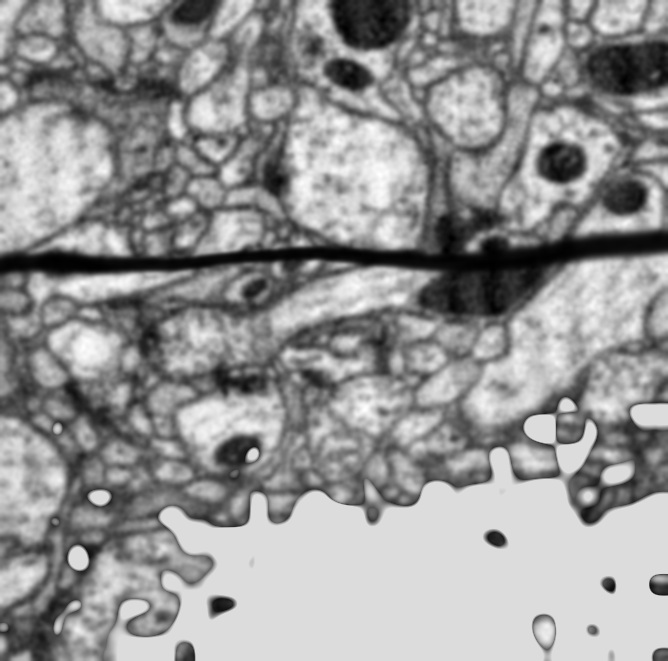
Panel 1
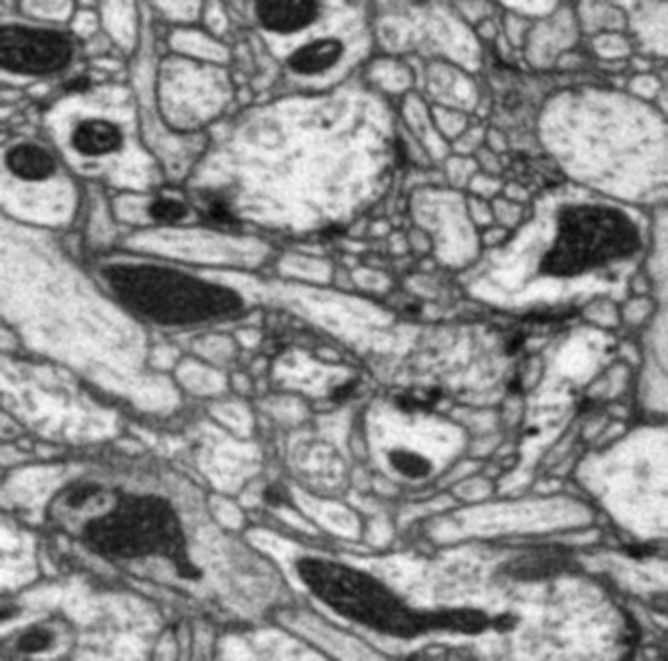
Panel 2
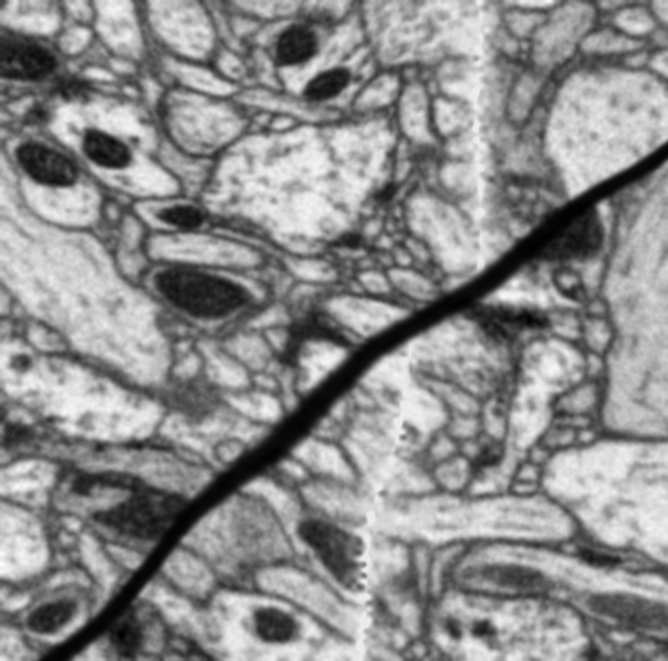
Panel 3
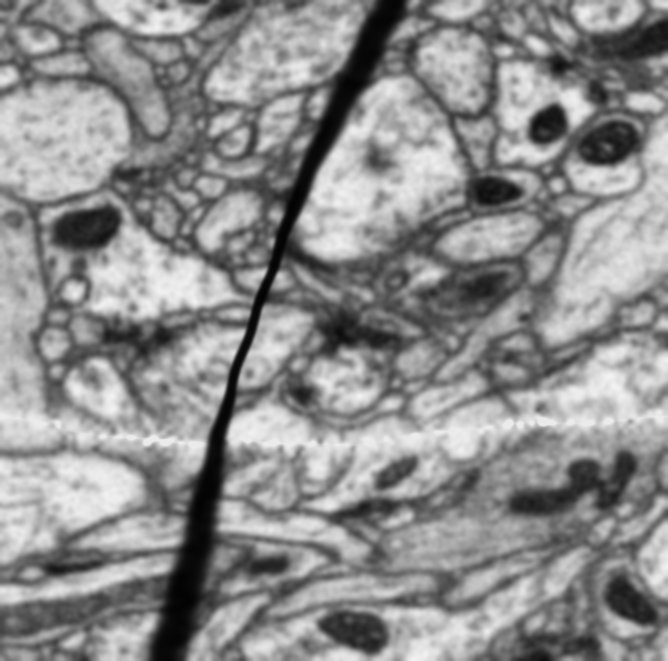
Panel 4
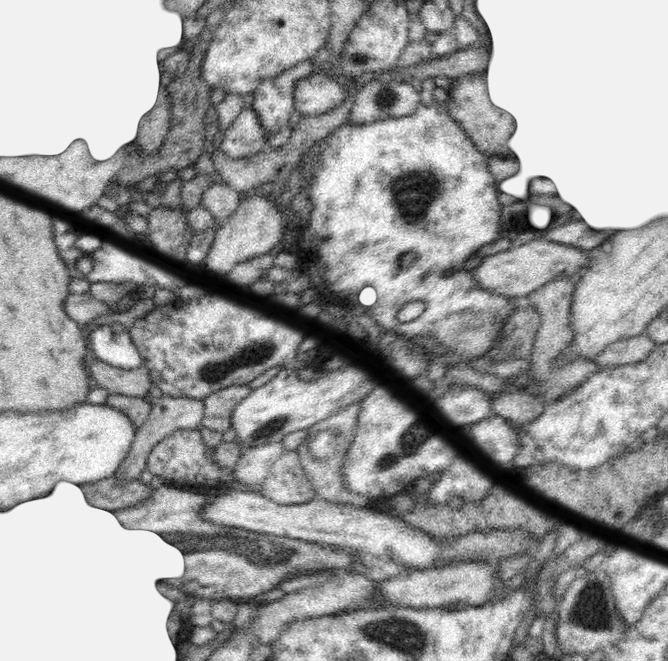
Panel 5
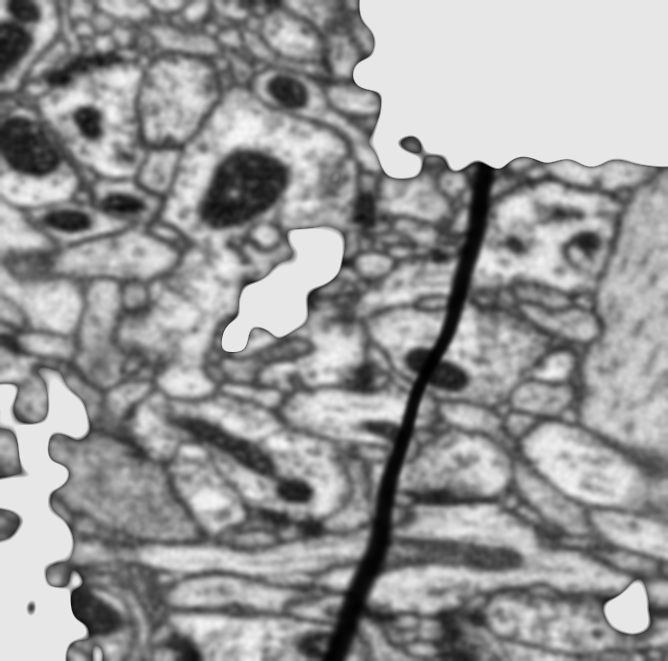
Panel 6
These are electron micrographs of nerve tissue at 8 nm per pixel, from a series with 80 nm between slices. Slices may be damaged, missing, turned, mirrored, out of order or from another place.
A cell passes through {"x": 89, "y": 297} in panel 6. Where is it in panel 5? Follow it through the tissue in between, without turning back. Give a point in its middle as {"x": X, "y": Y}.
{"x": 554, "y": 298}

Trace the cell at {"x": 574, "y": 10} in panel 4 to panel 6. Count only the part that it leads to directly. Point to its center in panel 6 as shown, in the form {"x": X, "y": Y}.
{"x": 13, "y": 22}

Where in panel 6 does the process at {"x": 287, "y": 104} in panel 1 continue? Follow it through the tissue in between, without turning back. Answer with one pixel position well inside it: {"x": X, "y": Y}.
{"x": 357, "y": 99}

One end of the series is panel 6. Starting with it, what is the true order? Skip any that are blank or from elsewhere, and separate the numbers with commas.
6, 5, 4, 3, 2, 1

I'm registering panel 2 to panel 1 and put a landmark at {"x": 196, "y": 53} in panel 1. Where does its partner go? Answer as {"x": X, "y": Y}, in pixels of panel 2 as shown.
{"x": 470, "y": 31}

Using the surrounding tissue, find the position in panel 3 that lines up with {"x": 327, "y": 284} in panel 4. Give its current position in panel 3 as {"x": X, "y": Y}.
{"x": 321, "y": 280}

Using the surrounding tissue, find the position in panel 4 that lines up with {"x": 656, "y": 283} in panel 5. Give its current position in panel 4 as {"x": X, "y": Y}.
{"x": 652, "y": 250}

